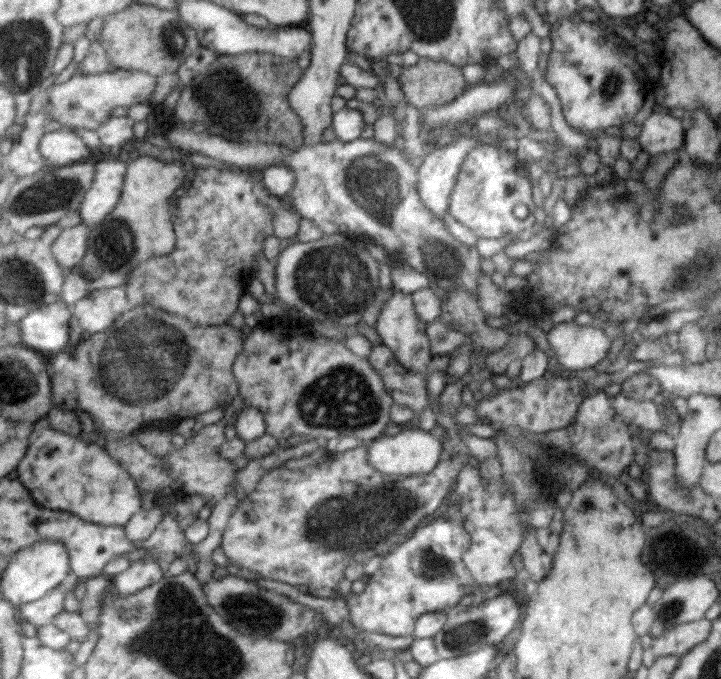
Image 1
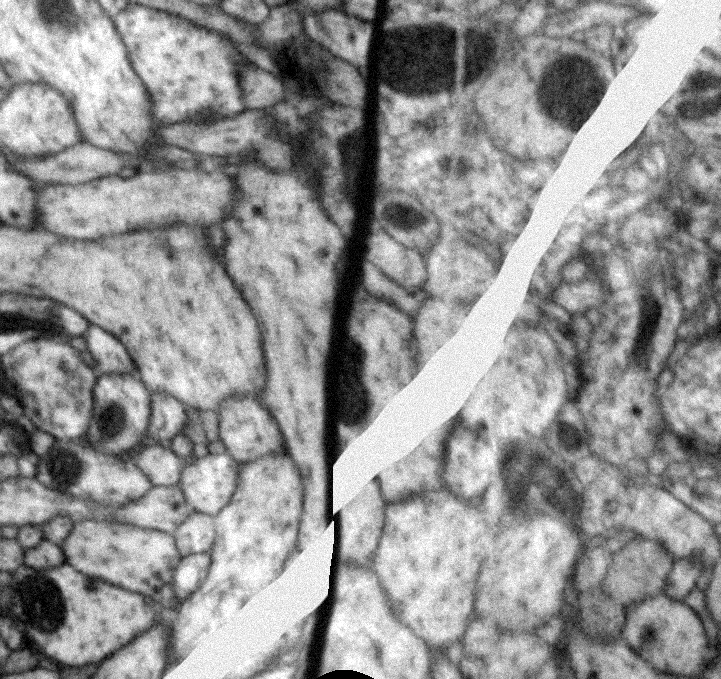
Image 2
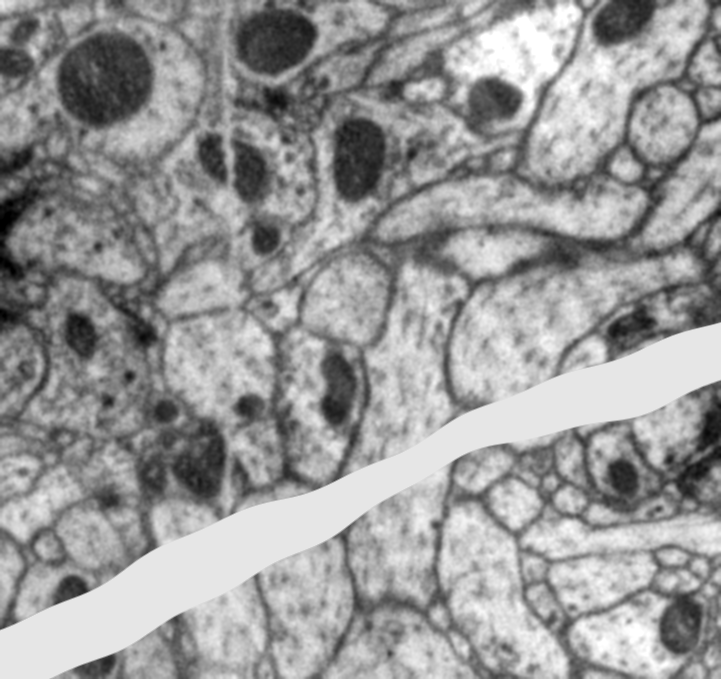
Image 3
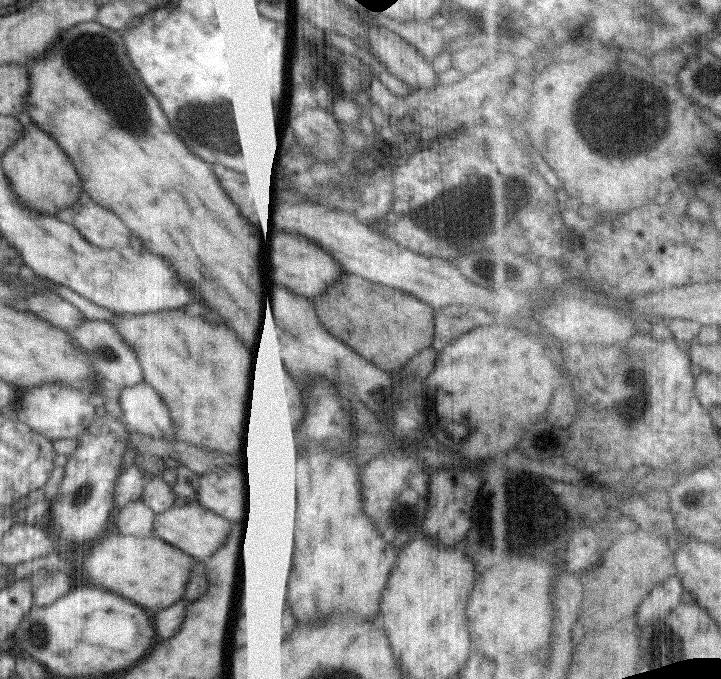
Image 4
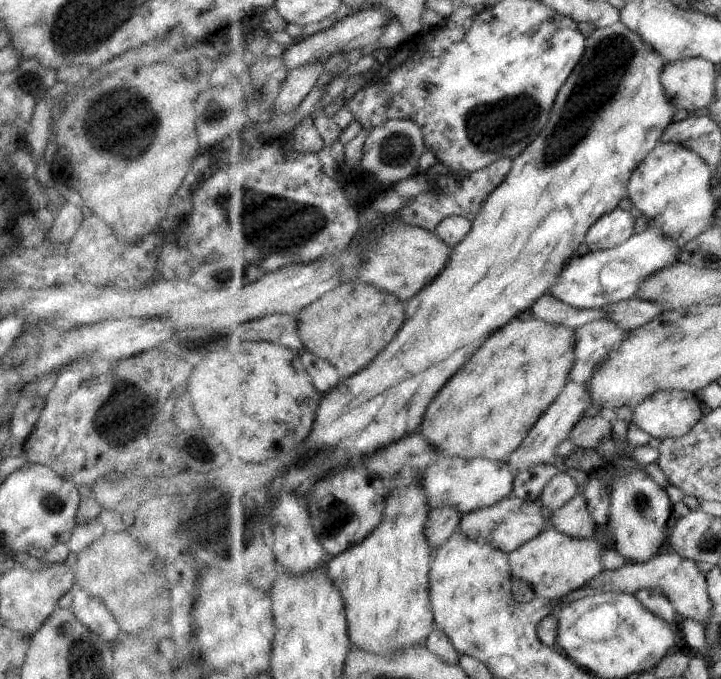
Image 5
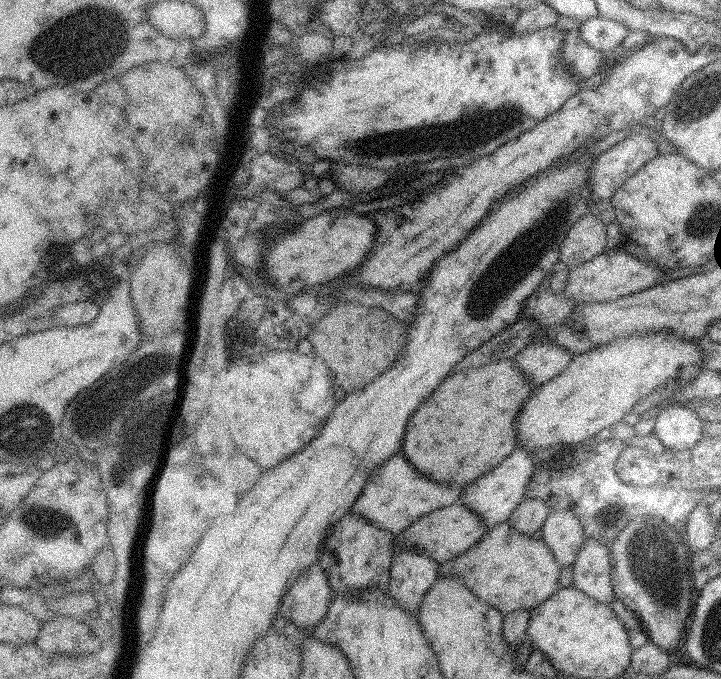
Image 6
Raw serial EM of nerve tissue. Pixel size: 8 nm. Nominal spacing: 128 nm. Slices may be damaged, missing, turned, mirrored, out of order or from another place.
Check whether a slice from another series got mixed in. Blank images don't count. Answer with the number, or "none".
1

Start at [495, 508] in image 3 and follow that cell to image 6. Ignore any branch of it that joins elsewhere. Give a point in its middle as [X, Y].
[398, 495]

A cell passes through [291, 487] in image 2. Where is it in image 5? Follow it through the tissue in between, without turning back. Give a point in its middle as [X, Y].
[472, 599]

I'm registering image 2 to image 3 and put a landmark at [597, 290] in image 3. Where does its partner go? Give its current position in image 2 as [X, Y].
[108, 291]

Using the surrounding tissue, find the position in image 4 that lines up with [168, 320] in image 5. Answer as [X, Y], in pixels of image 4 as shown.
[572, 317]

